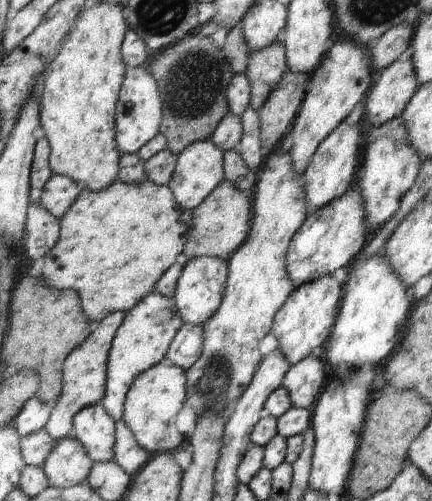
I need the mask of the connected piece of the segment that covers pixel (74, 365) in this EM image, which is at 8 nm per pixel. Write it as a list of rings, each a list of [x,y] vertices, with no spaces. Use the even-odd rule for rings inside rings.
[[[127,312],[110,314],[106,319],[94,325],[88,339],[79,345],[68,357],[63,367],[63,393],[52,406],[52,413],[46,431],[58,441],[60,438],[74,436],[75,417],[84,408],[100,403],[107,393],[107,367],[111,347],[117,331],[123,326]]]

